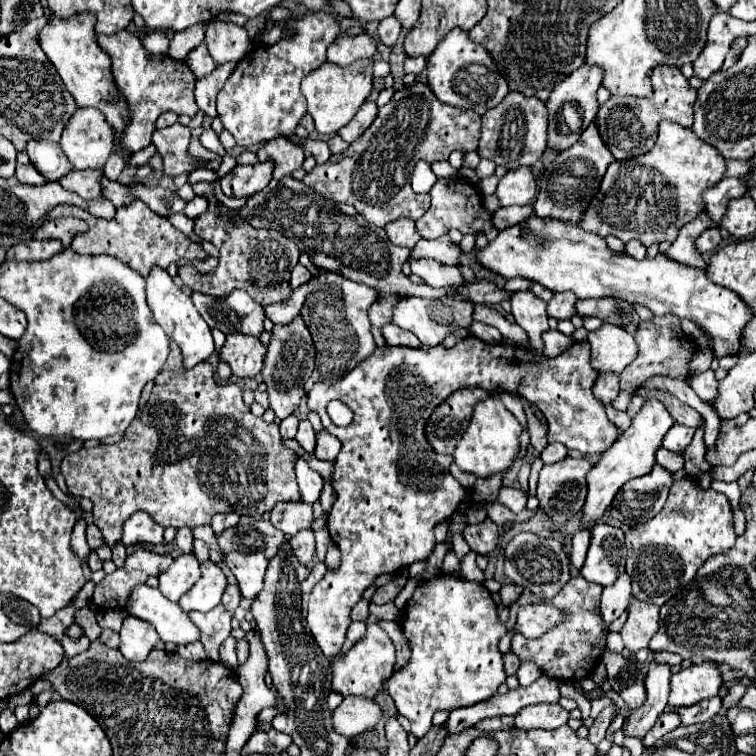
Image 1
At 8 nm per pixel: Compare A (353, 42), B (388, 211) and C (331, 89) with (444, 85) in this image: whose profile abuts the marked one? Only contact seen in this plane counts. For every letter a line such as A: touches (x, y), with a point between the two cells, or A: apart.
A: apart
B: touches (447, 103)
C: apart

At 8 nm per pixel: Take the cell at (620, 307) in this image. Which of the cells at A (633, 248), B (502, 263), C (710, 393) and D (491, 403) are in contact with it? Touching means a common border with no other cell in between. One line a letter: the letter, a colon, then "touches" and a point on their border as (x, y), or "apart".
A: apart
B: touches (608, 296)
C: apart
D: apart

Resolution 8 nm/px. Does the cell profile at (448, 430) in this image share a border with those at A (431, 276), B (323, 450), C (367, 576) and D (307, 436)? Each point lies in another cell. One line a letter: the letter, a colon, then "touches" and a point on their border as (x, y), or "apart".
A: apart
B: apart
C: touches (434, 412)
D: apart

